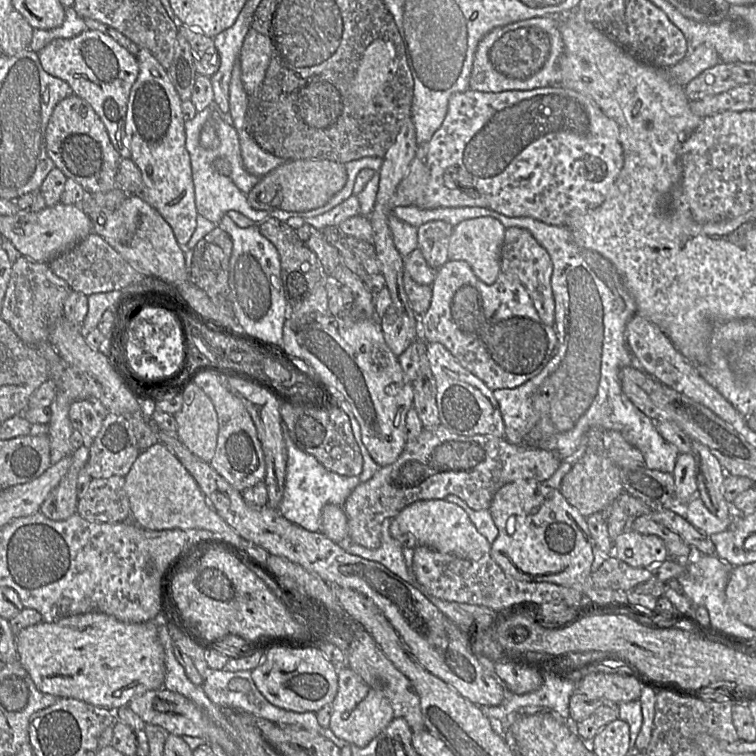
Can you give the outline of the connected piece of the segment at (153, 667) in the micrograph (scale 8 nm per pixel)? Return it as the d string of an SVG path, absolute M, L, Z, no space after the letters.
M101 612L64 617L29 626L16 636L18 660L43 693L75 698L117 710L147 691L161 689L166 677L159 623L126 623Z

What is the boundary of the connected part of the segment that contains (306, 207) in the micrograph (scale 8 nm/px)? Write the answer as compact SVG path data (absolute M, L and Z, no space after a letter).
M321 159L287 160L265 176L246 195L257 210L309 211L324 206L347 182L344 164Z

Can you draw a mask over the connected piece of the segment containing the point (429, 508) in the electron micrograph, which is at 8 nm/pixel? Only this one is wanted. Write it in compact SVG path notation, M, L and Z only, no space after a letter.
M445 499L417 501L405 507L396 519L402 531L415 537L417 545L468 560L479 560L490 552L491 544L476 530L466 512Z

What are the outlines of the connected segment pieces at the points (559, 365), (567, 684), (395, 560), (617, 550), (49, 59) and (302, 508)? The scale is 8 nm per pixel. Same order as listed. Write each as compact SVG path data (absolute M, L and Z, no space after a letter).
M415 205L395 207L392 213L398 219L416 228L433 220L441 220L455 227L468 219L492 217L499 220L506 229L519 227L528 230L550 256L553 265L551 287L555 301L554 329L557 334L557 353L540 374L526 383L513 389L504 388L493 391L504 421L505 440L520 447L551 451L561 461L575 453L576 462L585 453L587 431L591 427L601 427L604 430L620 432L629 444L642 453L647 469L673 473L679 455L677 450L663 440L656 430L654 421L643 414L622 391L619 372L624 367L634 365L631 351L625 340L625 329L628 321L636 314L637 306L621 275L608 259L593 250L579 246L566 226L548 225L532 217L507 217L483 207L421 209Z
M550 675L542 676L542 679L543 683L536 691L523 695L513 694L504 699L499 706L480 706L483 713L489 718L494 731L504 738L514 752L515 741L511 735L510 727L518 718L536 713L551 714L557 721L562 721L563 723L571 718L569 715L569 701L576 691L575 682L568 678Z
M393 518L384 519L381 529L381 546L377 549L369 549L355 544L351 542L349 538L338 544L353 555L381 563L391 572L420 591L428 600L431 600L431 597L434 596L428 593L428 591L417 582L415 577L409 577L402 553L403 547L390 533L392 519Z
M625 530L612 544L612 555L633 568L646 568L668 559L661 539Z
M88 29L73 38L51 41L38 52L38 58L48 74L67 82L75 95L91 105L121 158L130 159L125 123L130 91L139 74L136 56L112 37Z
M284 421L281 426L288 461L284 494L278 510L289 521L311 532L321 532L323 508L327 504L343 506L351 492L361 483L360 476L345 476L330 471L316 457L301 450L293 442Z

